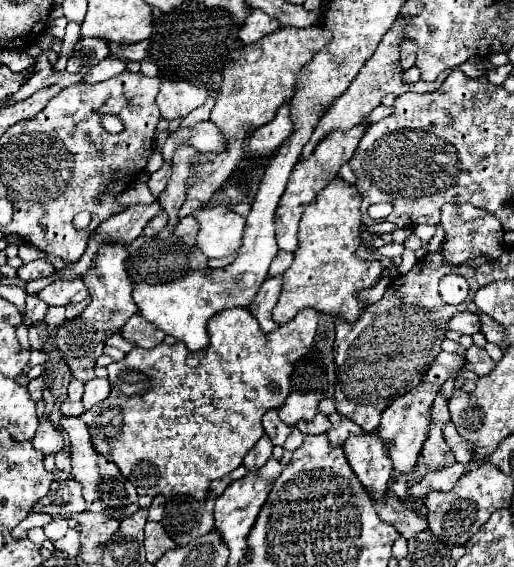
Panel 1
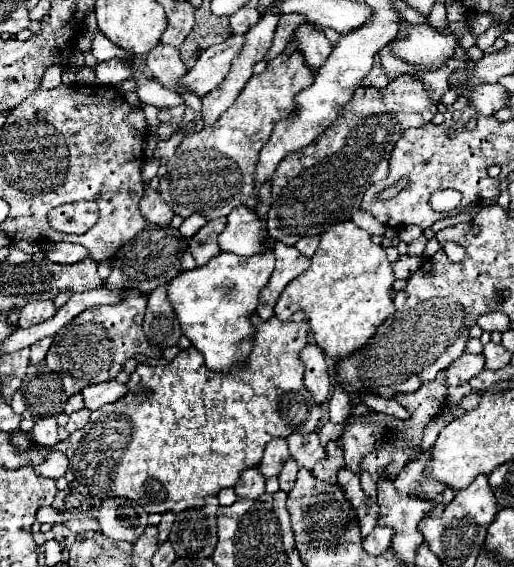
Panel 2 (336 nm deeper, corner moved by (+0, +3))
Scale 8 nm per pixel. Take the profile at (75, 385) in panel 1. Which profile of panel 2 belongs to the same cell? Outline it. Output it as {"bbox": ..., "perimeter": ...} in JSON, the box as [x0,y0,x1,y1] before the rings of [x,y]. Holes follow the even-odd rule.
{"bbox":[66,409,90,433],"perimeter":[[[82,409],[82,411],[76,411],[70,415],[70,421],[66,425],[66,431],[68,433],[74,433],[76,429],[82,429],[86,423],[88,423],[88,417],[90,417],[90,409]]]}

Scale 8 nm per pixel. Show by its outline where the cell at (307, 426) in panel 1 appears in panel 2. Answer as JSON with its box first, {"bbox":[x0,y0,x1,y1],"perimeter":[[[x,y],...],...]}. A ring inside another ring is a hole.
{"bbox":[288,431,326,471],"perimeter":[[[316,431],[310,433],[308,437],[302,437],[300,433],[292,433],[288,437],[288,447],[290,447],[290,455],[298,463],[298,467],[308,469],[308,471],[312,471],[314,465],[320,459],[324,459],[324,453],[326,453]]]}

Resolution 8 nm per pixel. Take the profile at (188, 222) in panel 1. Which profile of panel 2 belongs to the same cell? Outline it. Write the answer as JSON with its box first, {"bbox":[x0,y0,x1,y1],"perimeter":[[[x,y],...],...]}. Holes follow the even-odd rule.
{"bbox":[190,217,226,267],"perimeter":[[[226,217],[224,219],[214,219],[208,221],[192,239],[190,239],[190,251],[196,259],[196,265],[202,267],[206,265],[212,257],[220,255],[220,247],[218,247],[218,235],[224,231],[226,227]]]}

